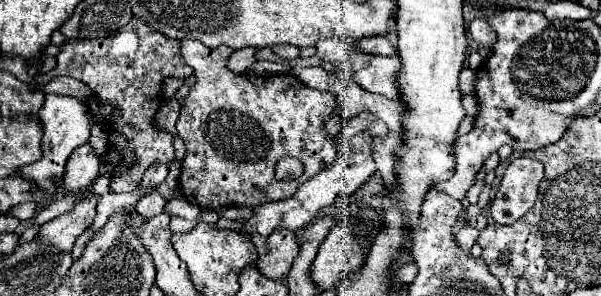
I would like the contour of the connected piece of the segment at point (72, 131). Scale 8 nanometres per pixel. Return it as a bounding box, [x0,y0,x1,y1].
[16,95,90,195]

